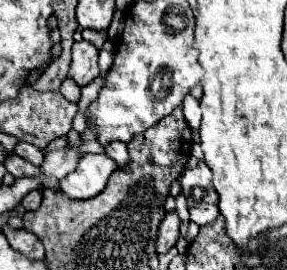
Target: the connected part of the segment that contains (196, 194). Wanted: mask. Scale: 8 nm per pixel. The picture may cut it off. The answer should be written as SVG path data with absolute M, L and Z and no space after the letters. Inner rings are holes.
M204 160L196 168L184 170L180 176L180 184L182 184L182 192L188 200L188 206L196 206L200 202L218 204L216 190L212 188L212 172L204 164Z

